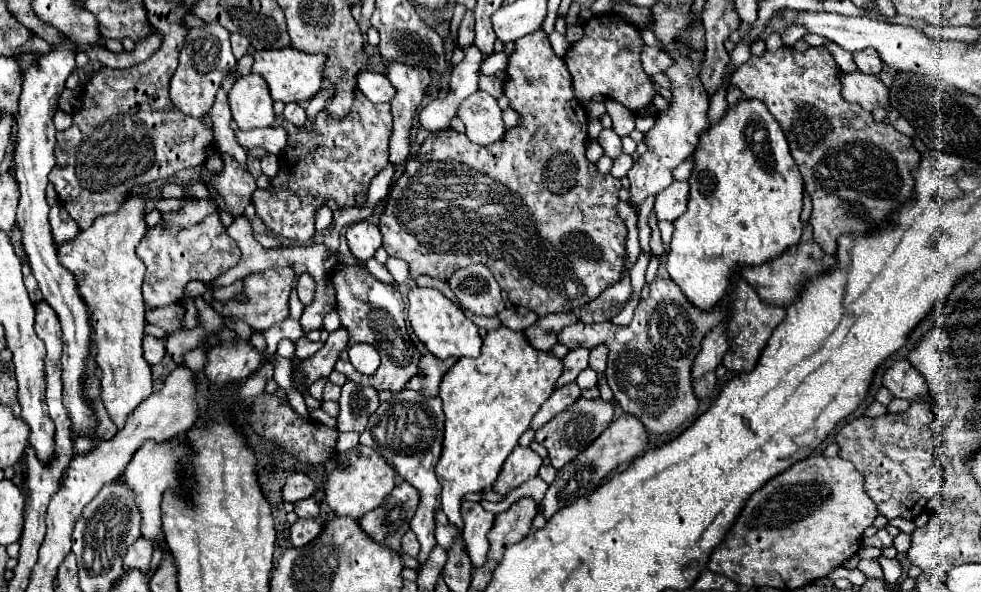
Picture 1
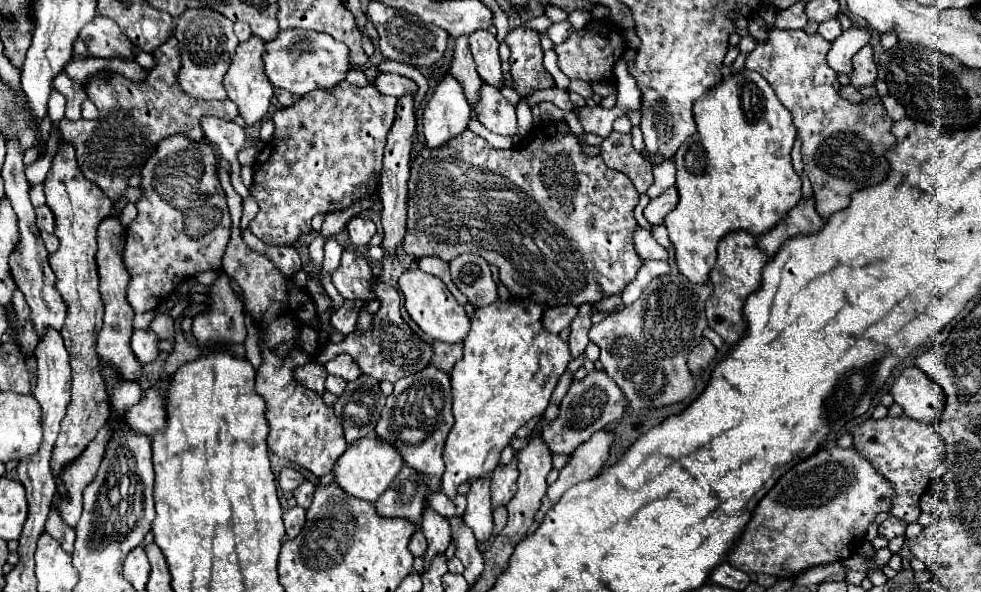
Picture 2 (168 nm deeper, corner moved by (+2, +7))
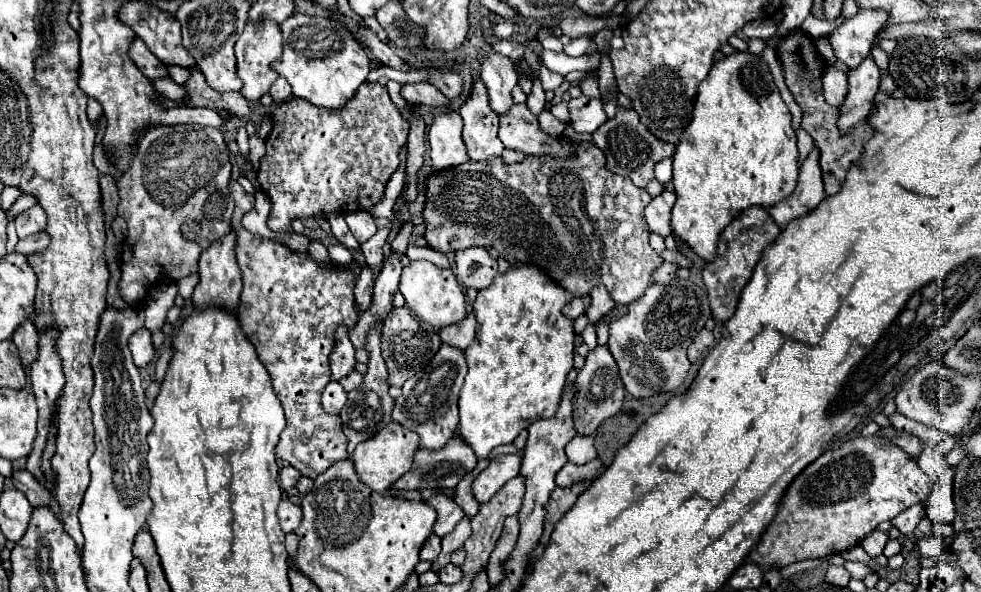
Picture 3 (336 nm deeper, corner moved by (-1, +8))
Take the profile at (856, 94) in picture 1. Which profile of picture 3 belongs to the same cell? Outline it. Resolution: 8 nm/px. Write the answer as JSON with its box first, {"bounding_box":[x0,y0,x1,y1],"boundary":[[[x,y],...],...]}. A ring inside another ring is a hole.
{"bounding_box":[829,10,887,68],"boundary":[[[859,10],[829,36],[837,60],[847,64],[847,68],[859,66],[869,56],[873,40],[887,20],[887,10]]]}

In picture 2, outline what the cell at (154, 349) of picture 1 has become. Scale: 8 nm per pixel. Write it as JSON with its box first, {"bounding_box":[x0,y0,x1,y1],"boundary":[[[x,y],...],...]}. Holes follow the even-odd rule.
{"bounding_box":[130,329,160,365],"boundary":[[[150,329],[148,331],[134,331],[132,341],[130,341],[130,347],[132,347],[134,355],[138,357],[138,361],[142,365],[152,363],[158,357],[158,353],[160,353],[158,341],[160,341],[158,335],[154,331],[150,331]]]}

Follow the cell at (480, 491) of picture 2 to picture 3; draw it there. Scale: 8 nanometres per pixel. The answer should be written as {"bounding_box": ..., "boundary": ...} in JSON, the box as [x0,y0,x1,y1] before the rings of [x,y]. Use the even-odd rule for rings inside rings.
{"bounding_box":[473,454,521,502],"boundary":[[[505,454],[491,460],[491,464],[473,482],[473,494],[477,502],[489,500],[497,490],[505,486],[507,480],[519,474],[519,468],[521,468],[521,456],[517,454]]]}

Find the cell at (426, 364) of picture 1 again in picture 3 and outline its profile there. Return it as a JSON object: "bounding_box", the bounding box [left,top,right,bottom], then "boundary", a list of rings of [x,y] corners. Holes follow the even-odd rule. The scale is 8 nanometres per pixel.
{"bounding_box":[439,312,477,348],"boundary":[[[469,312],[463,322],[447,326],[447,328],[441,328],[439,336],[441,336],[441,340],[445,344],[453,344],[455,348],[467,348],[473,342],[475,324],[477,324],[477,320],[475,320],[473,312]]]}

